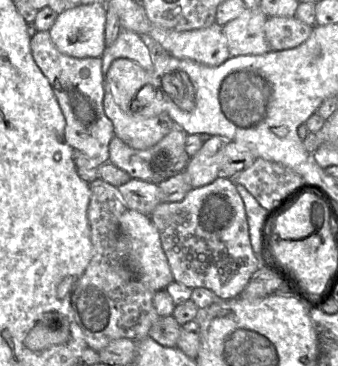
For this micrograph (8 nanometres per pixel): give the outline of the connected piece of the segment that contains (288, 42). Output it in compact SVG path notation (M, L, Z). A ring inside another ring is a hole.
M270 17L264 25L264 32L270 50L281 51L299 46L313 31L311 25L293 17Z

